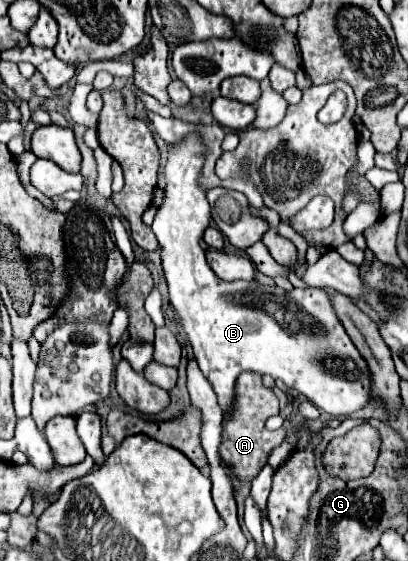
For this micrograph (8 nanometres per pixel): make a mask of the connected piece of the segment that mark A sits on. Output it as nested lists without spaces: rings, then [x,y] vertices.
[[[244,371],[236,383],[236,411],[228,419],[224,419],[224,431],[222,431],[224,435],[222,435],[222,447],[220,447],[220,455],[224,463],[230,465],[240,479],[252,481],[260,473],[260,469],[266,465],[272,449],[276,449],[284,441],[286,437],[284,427],[276,431],[266,429],[268,417],[278,415],[278,411],[280,411],[278,397],[270,387],[264,387],[262,375]]]

